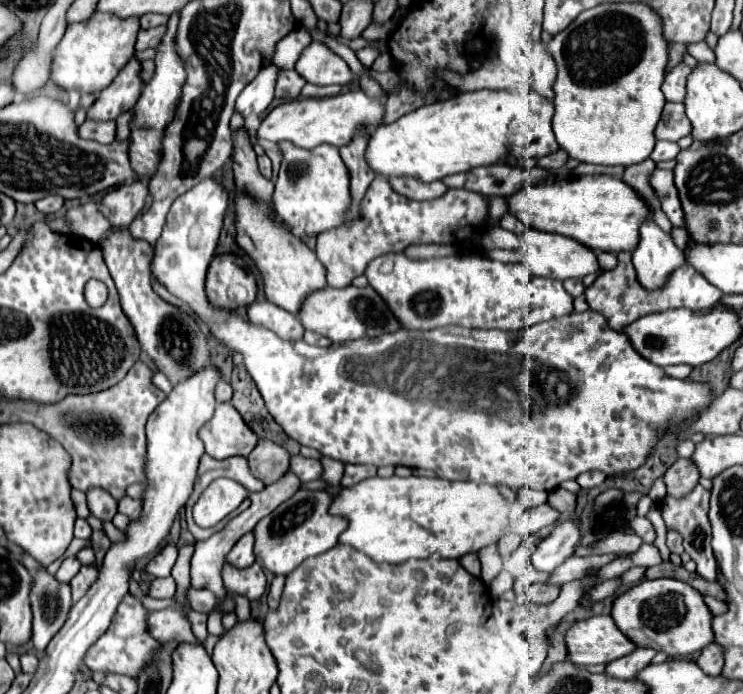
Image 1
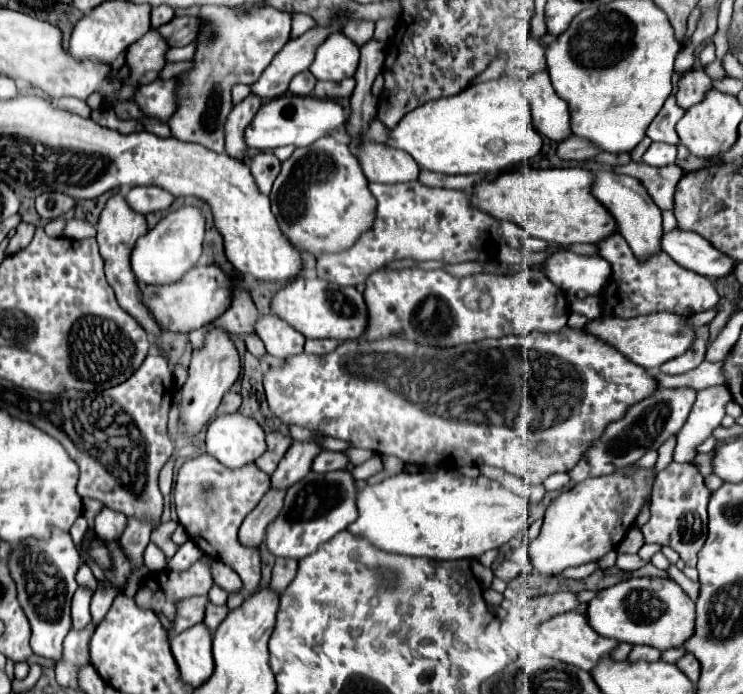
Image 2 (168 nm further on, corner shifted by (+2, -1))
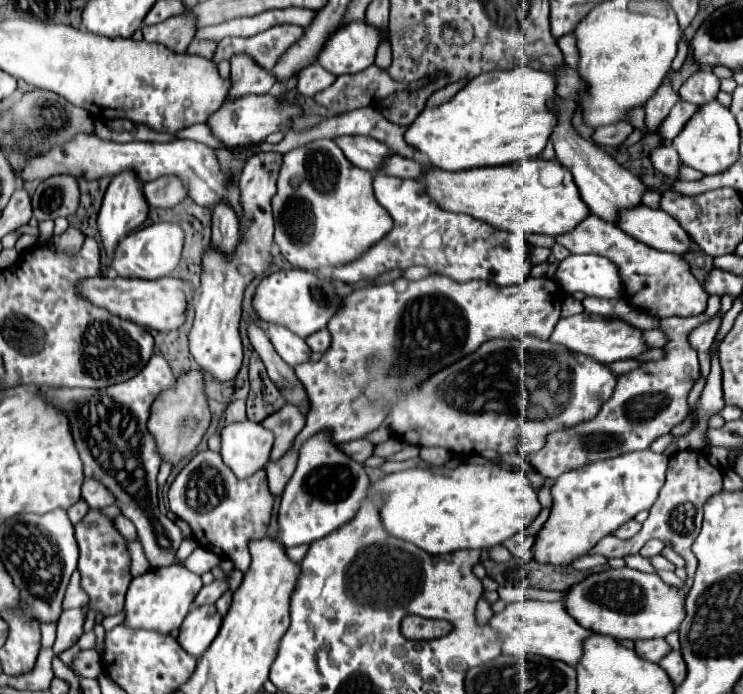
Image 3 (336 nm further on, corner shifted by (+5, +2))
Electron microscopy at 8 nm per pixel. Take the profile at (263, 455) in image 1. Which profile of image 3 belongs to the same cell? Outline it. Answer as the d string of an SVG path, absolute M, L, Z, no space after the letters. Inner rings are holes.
M287 403L283 409L279 409L279 413L273 413L261 425L275 435L275 443L273 443L273 449L271 449L271 461L277 461L289 451L291 441L303 429L305 417L297 411L295 405Z

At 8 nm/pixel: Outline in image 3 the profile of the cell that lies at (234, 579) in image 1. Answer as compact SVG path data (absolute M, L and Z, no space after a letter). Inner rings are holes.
M211 449L199 451L175 477L175 481L169 487L167 499L169 499L169 509L191 527L193 539L197 541L199 547L209 549L209 551L217 553L219 557L233 561L235 569L239 569L243 573L249 569L249 565L251 565L249 543L265 537L267 523L271 519L271 509L273 509L273 497L271 497L271 493L267 493L267 475L263 469L259 469L255 475L251 475L247 479L237 479L235 473L221 461L219 453L215 453Z

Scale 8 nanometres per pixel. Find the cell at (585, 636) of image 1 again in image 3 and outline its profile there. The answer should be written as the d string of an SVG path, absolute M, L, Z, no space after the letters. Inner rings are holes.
M521 601L507 605L501 613L493 615L489 621L493 629L497 629L503 637L503 653L525 657L525 655L541 655L547 659L559 659L563 663L575 665L583 657L583 645L587 637L593 633L583 629L567 611L563 601L545 603L545 601Z

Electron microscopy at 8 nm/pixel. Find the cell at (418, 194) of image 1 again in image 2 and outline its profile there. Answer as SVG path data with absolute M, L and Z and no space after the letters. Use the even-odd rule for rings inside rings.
M370 142L366 148L358 148L354 156L358 158L368 182L396 184L418 180L420 168L416 160L398 148L386 148L386 144Z

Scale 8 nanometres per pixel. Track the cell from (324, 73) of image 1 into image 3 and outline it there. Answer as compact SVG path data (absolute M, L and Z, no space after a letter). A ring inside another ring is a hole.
M351 21L349 25L343 25L343 29L339 29L323 47L317 63L327 69L333 75L343 75L343 73L359 73L363 69L367 69L373 59L375 59L375 51L377 45L381 41L381 31L371 29L369 25L365 25L363 21Z

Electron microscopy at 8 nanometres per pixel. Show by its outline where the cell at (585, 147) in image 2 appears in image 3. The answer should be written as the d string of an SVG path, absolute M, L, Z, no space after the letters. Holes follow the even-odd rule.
M623 121L623 125L607 125L603 129L595 129L591 139L601 147L619 147L631 131L633 131L631 123Z

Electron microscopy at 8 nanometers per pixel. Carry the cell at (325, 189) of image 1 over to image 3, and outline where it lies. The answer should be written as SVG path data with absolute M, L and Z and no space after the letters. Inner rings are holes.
M317 139L285 153L277 179L277 193L271 201L275 217L275 243L279 245L281 255L293 267L315 271L321 267L345 265L345 261L355 261L359 253L375 245L375 241L379 241L391 229L391 217L375 201L371 181L373 175L351 165L333 139Z

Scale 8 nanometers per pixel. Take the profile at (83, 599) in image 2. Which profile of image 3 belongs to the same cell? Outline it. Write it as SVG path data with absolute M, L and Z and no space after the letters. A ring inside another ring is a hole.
M67 609L61 613L59 625L57 625L57 639L53 645L53 653L59 655L61 651L69 649L77 643L77 639L83 635L83 609Z

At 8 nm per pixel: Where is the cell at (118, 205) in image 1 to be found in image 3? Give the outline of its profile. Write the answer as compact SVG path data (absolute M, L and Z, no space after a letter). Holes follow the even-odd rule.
M159 177L159 181L143 185L143 195L151 207L175 207L187 197L187 189L175 177Z

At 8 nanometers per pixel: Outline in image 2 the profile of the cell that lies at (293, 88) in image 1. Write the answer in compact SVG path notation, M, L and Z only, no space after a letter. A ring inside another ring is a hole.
M300 72L300 74L296 74L296 76L292 78L292 82L290 82L290 92L292 92L292 94L298 94L298 96L310 96L316 82L318 82L318 80L314 78L312 72Z

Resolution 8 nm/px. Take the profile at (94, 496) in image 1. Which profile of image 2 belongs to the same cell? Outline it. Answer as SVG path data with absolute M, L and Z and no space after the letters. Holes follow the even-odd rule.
M102 508L102 512L96 516L96 522L94 522L96 536L106 542L118 542L124 528L126 528L126 516L110 508Z

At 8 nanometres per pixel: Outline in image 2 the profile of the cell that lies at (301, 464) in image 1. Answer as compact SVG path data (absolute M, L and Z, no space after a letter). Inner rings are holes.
M324 450L318 454L318 458L314 460L312 464L312 470L314 472L330 472L330 470L340 470L340 468L346 468L348 466L348 460L346 460L346 454L344 452L330 452L330 450Z

